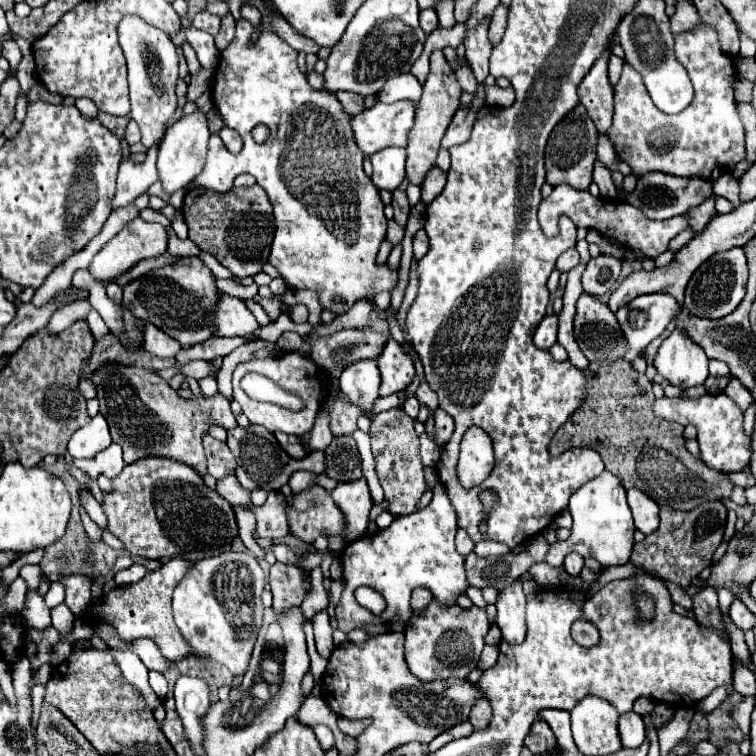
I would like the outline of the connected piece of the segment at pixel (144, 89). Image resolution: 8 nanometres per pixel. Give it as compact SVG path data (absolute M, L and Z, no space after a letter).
M124 15L118 25L118 39L128 61L128 83L130 83L130 103L132 103L132 119L138 123L142 131L142 143L152 147L164 133L164 123L176 109L176 79L178 79L178 57L176 47L170 37L148 25L138 15Z

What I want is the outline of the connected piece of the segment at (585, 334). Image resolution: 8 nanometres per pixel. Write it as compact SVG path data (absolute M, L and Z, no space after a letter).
M582 293L576 303L576 317L574 317L574 337L580 347L580 351L590 361L616 361L624 355L624 341L622 331L618 329L618 321L614 313L608 309L608 305L600 303L598 297Z

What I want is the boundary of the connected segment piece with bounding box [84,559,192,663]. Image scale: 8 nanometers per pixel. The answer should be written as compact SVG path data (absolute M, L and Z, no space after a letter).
M170 559L160 569L150 571L142 581L138 581L134 585L114 587L112 591L102 593L86 609L84 619L90 623L92 629L98 629L102 625L112 627L120 635L120 639L126 641L126 643L132 643L132 641L142 639L142 637L152 639L166 659L178 663L178 661L182 661L182 659L186 659L190 655L190 645L184 641L180 629L174 623L172 593L178 587L178 583L182 581L182 577L186 577L190 567L192 567L190 561Z

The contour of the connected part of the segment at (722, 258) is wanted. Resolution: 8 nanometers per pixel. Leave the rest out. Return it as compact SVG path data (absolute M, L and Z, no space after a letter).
M732 247L728 251L712 255L704 261L696 273L692 275L686 287L686 309L702 319L722 319L730 315L746 295L746 281L748 281L748 263L746 253L742 247Z

